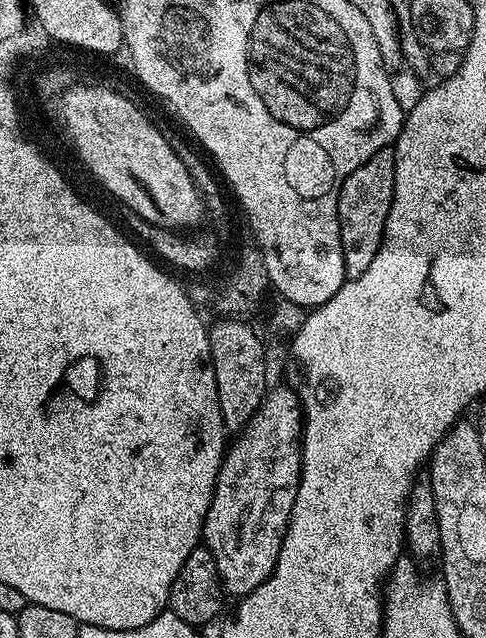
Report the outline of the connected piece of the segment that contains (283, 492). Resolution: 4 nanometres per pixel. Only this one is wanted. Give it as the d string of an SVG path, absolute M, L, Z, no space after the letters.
M282 385L266 390L259 409L251 417L247 426L242 427L237 439L221 460L221 468L217 474L217 484L211 497L211 505L207 509L205 529L203 532L204 546L215 557L215 565L219 569L221 586L236 597L249 595L275 569L279 549L283 545L285 530L291 517L291 509L295 505L295 497L299 493L301 480L301 429L303 416L301 402L292 387Z

